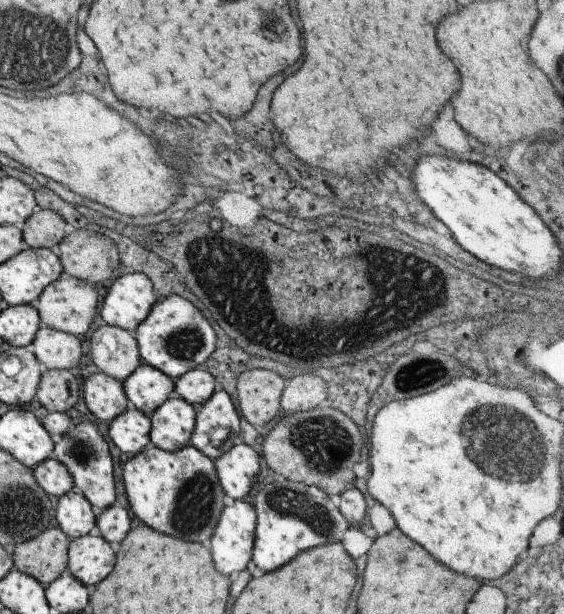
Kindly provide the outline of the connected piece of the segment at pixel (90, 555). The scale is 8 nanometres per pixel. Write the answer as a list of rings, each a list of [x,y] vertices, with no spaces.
[[[97,532],[74,538],[69,545],[68,571],[90,589],[114,569],[114,546]]]

